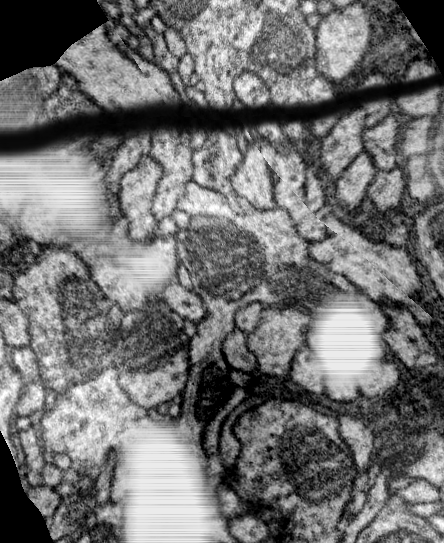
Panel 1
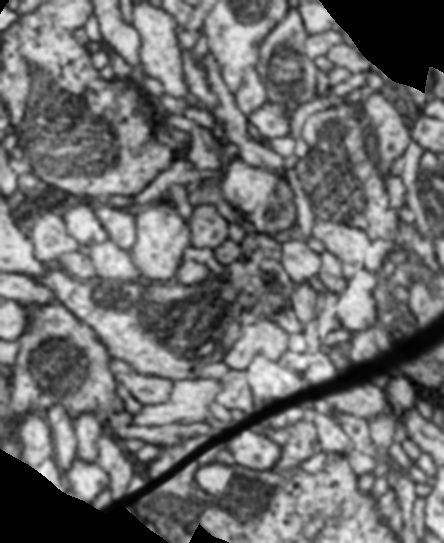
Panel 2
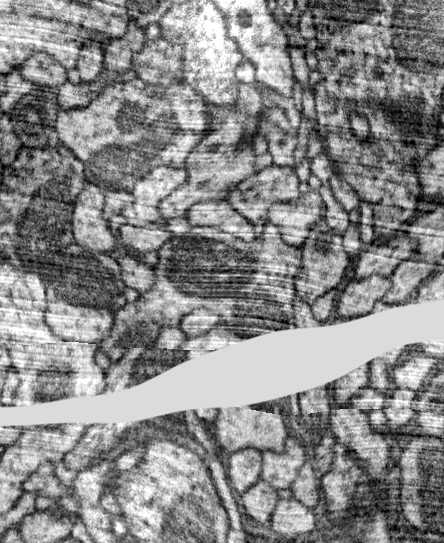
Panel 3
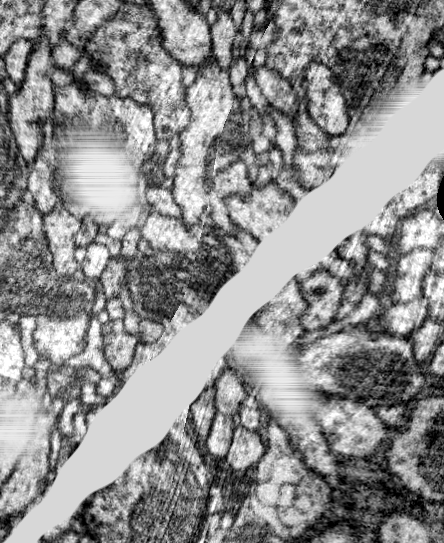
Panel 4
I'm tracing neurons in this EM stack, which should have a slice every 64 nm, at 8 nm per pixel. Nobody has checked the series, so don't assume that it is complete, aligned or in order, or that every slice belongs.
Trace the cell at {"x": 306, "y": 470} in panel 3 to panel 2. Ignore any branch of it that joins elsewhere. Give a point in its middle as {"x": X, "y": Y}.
{"x": 79, "y": 265}

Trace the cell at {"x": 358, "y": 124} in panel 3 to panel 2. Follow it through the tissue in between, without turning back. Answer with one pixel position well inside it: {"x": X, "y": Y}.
{"x": 248, "y": 448}

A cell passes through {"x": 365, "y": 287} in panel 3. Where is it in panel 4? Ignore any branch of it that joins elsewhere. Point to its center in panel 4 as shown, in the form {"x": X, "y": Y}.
{"x": 410, "y": 270}

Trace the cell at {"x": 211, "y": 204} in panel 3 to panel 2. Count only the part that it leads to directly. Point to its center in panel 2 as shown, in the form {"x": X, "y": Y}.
{"x": 264, "y": 336}

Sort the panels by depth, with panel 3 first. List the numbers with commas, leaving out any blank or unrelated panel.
3, 1, 4, 2

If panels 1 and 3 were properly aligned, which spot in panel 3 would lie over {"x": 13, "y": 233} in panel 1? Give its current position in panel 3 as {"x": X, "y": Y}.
{"x": 50, "y": 122}

